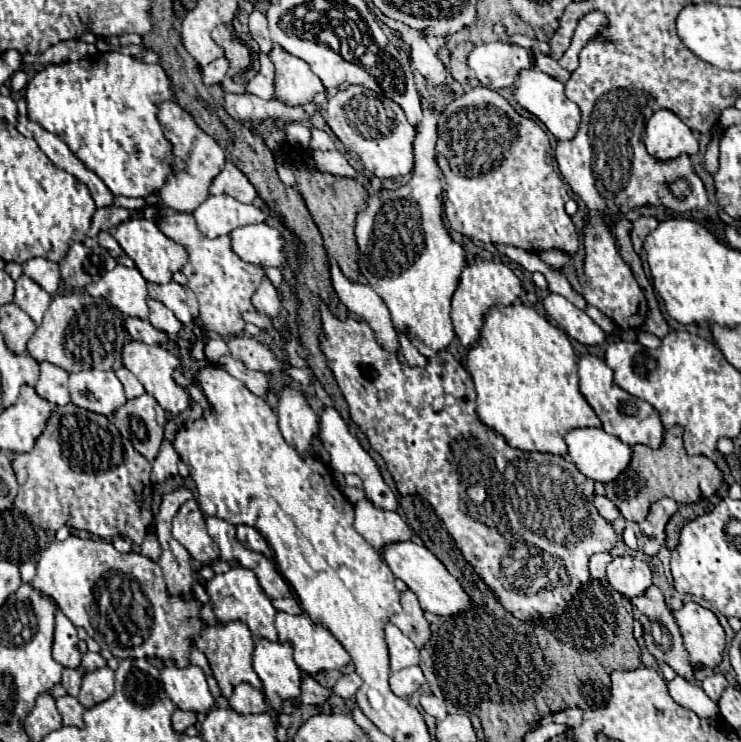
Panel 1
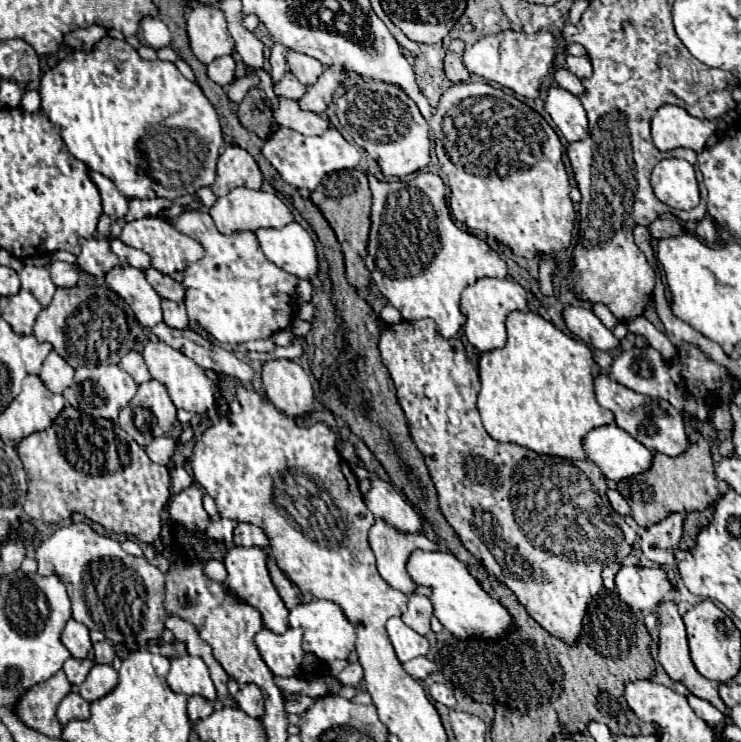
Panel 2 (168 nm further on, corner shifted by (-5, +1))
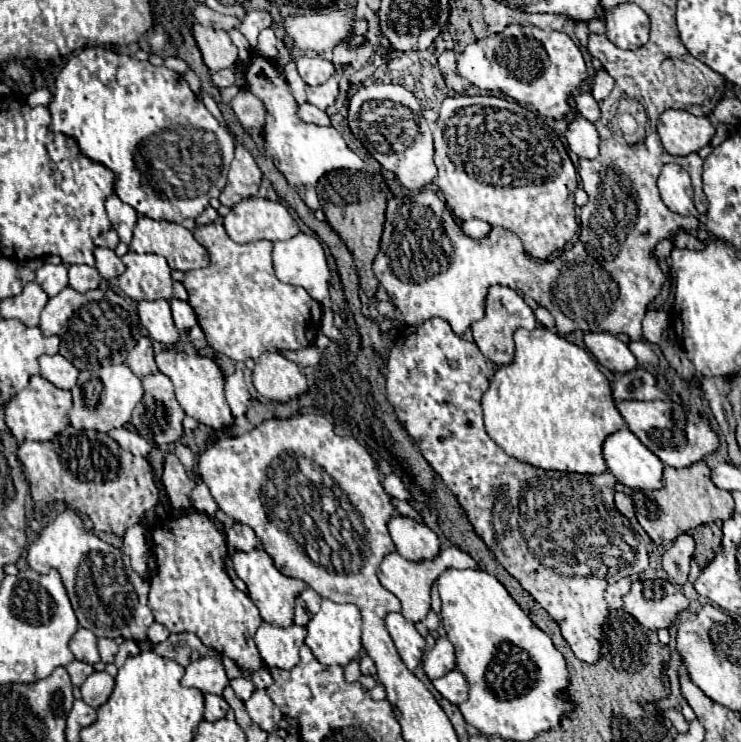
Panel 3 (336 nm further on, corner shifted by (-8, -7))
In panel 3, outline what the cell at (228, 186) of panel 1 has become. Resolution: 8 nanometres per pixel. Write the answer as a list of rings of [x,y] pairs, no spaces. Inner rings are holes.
[[[236,144],[236,156],[228,172],[228,186],[224,188],[220,202],[224,206],[234,206],[244,198],[256,196],[260,180],[262,180],[262,172],[256,166],[254,158],[242,144]]]

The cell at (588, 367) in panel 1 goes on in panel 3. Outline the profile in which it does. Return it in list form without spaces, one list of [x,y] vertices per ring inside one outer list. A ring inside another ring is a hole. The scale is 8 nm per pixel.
[[[652,400],[652,402],[618,402],[616,404],[622,418],[626,420],[630,432],[634,432],[642,444],[646,444],[666,466],[686,468],[694,462],[704,460],[708,454],[716,452],[720,446],[718,434],[710,428],[710,424],[692,412],[676,412],[672,400]]]

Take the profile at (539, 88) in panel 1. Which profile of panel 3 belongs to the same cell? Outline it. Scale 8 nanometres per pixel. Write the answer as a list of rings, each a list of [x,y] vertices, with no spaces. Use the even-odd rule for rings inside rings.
[[[576,118],[574,122],[568,124],[566,140],[570,144],[570,150],[578,158],[596,158],[598,156],[600,138],[598,138],[594,124],[590,124],[586,118]]]

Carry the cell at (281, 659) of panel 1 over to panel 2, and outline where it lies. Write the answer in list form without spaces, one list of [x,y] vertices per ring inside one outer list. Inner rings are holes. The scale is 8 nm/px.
[[[263,628],[255,636],[255,644],[261,652],[261,658],[275,676],[291,678],[299,674],[305,656],[301,648],[301,636],[301,628],[287,628],[285,634],[273,634],[271,630]]]

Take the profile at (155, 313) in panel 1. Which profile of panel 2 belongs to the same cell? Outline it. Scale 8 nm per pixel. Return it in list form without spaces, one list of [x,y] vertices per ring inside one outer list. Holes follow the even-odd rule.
[[[163,300],[161,302],[163,306],[163,322],[171,328],[177,328],[177,330],[185,330],[187,328],[187,312],[185,312],[185,306],[177,304],[177,302],[171,302],[171,300]]]

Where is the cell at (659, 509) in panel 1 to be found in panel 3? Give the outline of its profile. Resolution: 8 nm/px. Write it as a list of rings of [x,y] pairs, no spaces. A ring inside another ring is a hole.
[[[688,534],[678,536],[672,544],[666,546],[666,554],[662,556],[662,568],[668,572],[678,586],[684,586],[690,574],[690,562],[694,554],[694,540]]]

